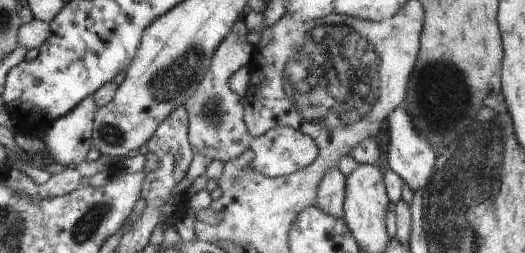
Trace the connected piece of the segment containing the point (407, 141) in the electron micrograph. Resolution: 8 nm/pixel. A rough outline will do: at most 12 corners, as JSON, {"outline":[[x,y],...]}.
{"outline":[[404,111],[386,117],[388,163],[412,191],[423,191],[434,151]]}

